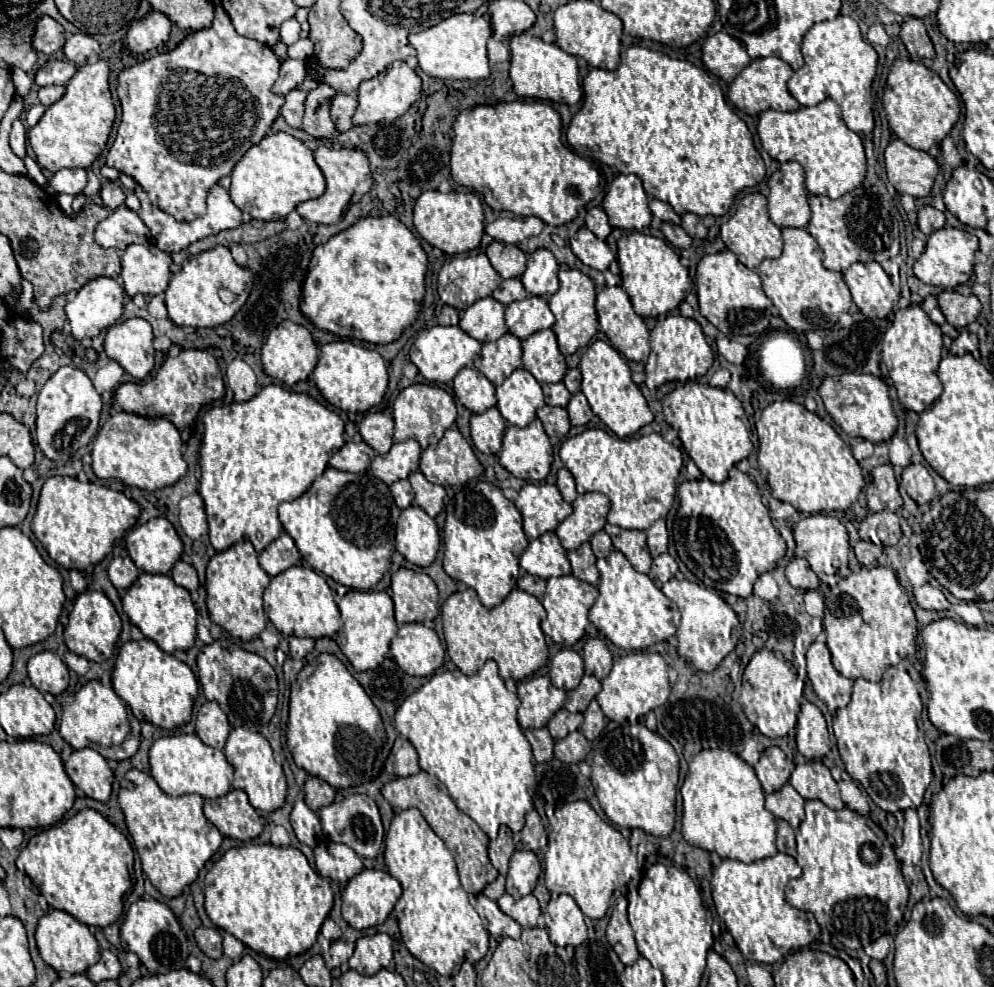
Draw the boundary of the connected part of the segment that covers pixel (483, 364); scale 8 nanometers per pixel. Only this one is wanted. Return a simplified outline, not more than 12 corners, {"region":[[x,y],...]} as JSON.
{"region":[[514,334],[484,342],[474,364],[492,384],[502,384],[522,366]]}

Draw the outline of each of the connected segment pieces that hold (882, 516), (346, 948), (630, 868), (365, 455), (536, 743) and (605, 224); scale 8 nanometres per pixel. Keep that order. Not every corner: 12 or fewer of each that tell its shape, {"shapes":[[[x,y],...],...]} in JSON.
{"shapes":[[[890,510],[869,513],[860,538],[878,536],[884,546],[902,538],[900,518]],[[344,940],[332,942],[323,954],[329,970],[350,960],[354,946]],[[586,800],[546,804],[546,888],[602,918],[641,875]],[[348,442],[330,458],[344,472],[364,472],[376,452]],[[548,728],[526,730],[536,762],[554,758]],[[590,208],[586,228],[600,240],[612,232],[602,208]]]}

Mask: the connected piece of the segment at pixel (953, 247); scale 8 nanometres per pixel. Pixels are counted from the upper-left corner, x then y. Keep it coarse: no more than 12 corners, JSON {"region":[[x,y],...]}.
{"region":[[944,226],[912,270],[932,286],[966,284],[978,238]]}

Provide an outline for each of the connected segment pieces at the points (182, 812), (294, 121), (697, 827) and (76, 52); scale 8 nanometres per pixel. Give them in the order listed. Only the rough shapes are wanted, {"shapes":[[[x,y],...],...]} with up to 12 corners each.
{"shapes":[[[132,768],[118,790],[144,874],[176,898],[223,835],[198,794]],[[296,88],[286,96],[282,116],[290,126],[302,126],[308,92]],[[694,756],[680,788],[688,844],[740,862],[778,852],[750,764]],[[78,32],[64,44],[74,64],[100,56],[98,40]]]}

